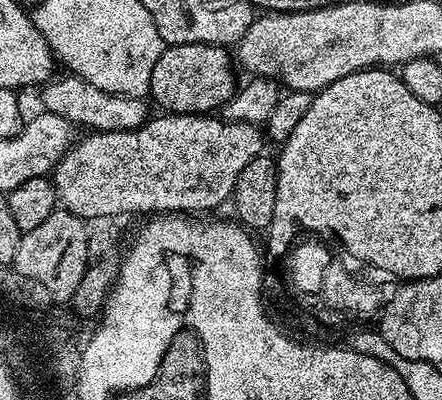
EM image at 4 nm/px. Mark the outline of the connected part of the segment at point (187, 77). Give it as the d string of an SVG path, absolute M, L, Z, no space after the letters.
M170 45L154 63L154 71L150 75L150 87L148 88L151 100L156 100L161 105L161 110L169 114L211 114L220 109L228 100L235 98L238 93L236 83L237 70L234 68L234 57L227 48L222 45Z

